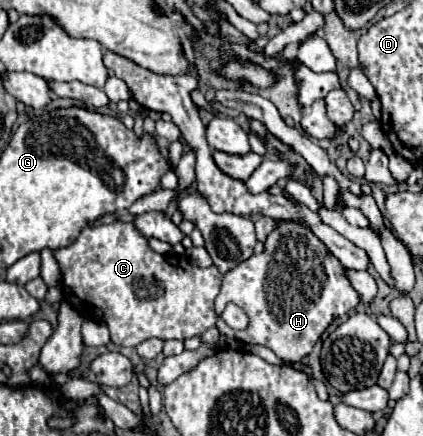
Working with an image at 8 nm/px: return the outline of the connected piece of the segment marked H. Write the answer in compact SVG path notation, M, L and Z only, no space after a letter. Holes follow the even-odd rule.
M281 222L281 230L273 230L267 238L263 254L253 254L223 276L221 292L215 298L217 330L229 338L271 348L283 360L301 362L325 328L357 304L359 294L349 286L345 268L321 246L321 240L313 238L305 226ZM227 302L237 304L249 316L249 326L245 330L229 330L221 318Z

